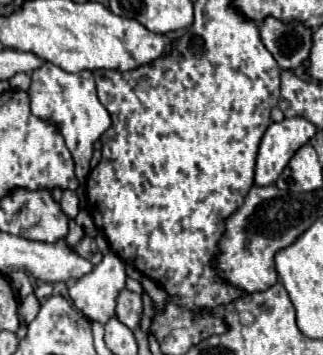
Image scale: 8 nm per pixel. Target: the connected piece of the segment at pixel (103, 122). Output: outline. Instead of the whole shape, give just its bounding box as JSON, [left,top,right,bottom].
[29,63,111,185]

